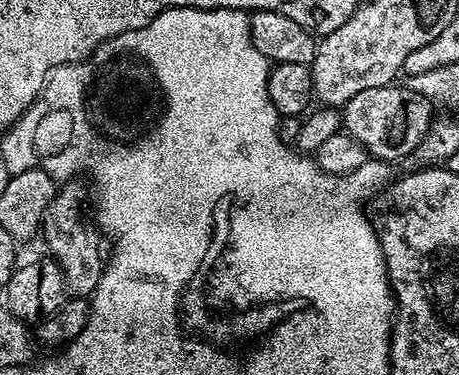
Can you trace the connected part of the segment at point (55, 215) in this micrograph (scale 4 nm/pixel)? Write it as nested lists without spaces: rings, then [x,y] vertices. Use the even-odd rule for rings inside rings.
[[[78,185],[58,188],[57,194],[44,211],[40,235],[41,238],[44,237],[49,256],[57,260],[62,270],[67,294],[72,297],[89,298],[105,271],[106,255],[100,249],[99,243],[102,242],[102,237],[98,229],[82,220],[82,215],[78,211],[80,197],[82,191]]]

